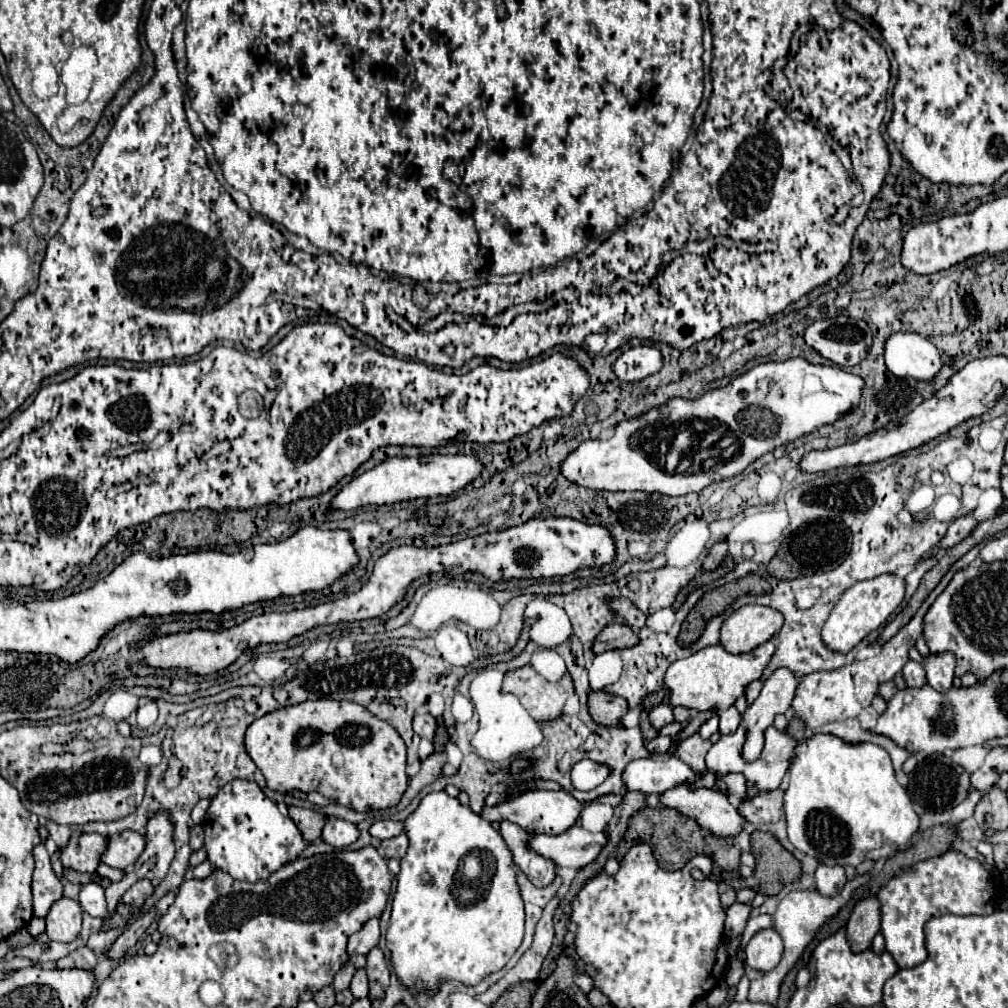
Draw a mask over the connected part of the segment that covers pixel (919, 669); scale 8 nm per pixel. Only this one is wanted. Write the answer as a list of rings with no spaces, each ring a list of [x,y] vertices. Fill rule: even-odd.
[[[909,661],[905,667],[903,667],[903,679],[909,687],[925,687],[927,685],[927,675],[925,675],[925,667],[921,663],[915,663],[915,661]]]

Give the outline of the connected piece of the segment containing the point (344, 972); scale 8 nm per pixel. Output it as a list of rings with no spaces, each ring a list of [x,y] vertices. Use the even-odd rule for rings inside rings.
[[[353,961],[345,963],[345,967],[335,975],[335,981],[333,981],[333,989],[335,989],[335,993],[349,989],[349,983],[351,983],[351,979],[353,979],[353,973],[355,973]]]

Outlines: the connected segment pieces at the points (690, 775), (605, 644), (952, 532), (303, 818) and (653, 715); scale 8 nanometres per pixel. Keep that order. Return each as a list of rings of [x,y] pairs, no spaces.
[[[647,757],[629,763],[623,775],[623,785],[627,791],[641,793],[663,793],[683,783],[693,783],[701,779],[705,773],[693,771],[679,757]]]
[[[611,623],[609,627],[605,627],[605,631],[601,631],[593,649],[595,649],[595,653],[601,653],[607,649],[627,649],[637,643],[639,643],[639,637],[629,625]]]
[[[965,515],[965,517],[957,517],[951,525],[949,525],[949,529],[947,529],[947,533],[945,533],[945,537],[939,541],[939,549],[947,549],[947,547],[953,547],[953,545],[957,545],[959,541],[963,541],[971,531],[975,529],[975,523],[973,523],[973,517],[971,515]]]
[[[289,807],[289,817],[295,821],[299,831],[303,833],[305,841],[321,839],[321,831],[325,827],[325,817],[317,813],[315,809],[303,809],[303,807]]]
[[[661,703],[661,705],[657,705],[657,707],[651,709],[649,719],[651,719],[651,723],[653,723],[655,729],[661,729],[661,727],[673,723],[673,711],[671,711],[671,707],[667,703]]]

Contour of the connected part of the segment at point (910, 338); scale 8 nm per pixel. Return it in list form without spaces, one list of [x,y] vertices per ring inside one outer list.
[[[895,333],[885,343],[885,363],[897,377],[931,381],[941,369],[937,347],[919,333]]]

